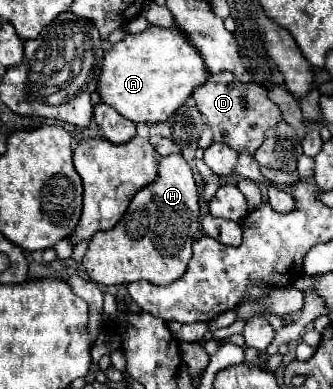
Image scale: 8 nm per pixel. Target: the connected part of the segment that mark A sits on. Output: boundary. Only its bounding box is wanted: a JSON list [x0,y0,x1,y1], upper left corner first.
[98,26,210,122]

